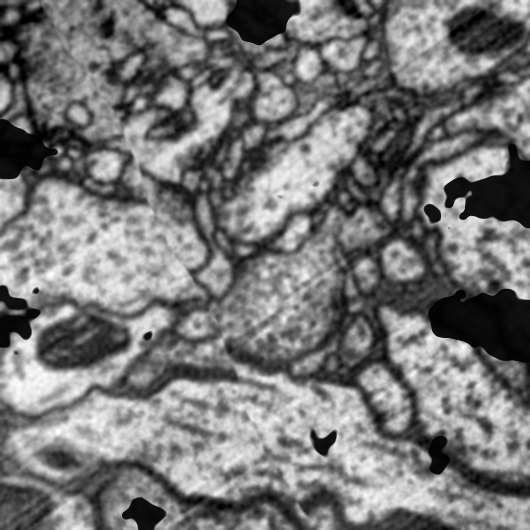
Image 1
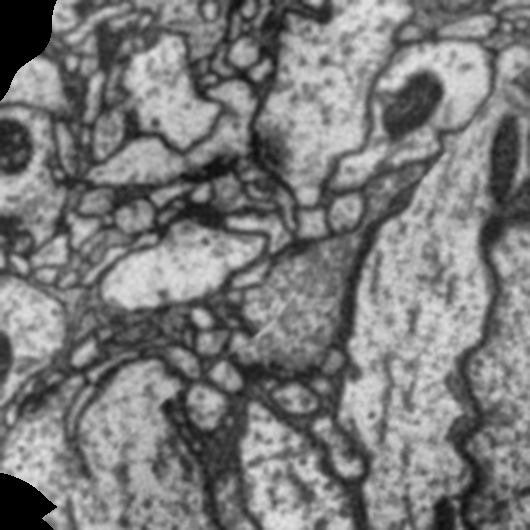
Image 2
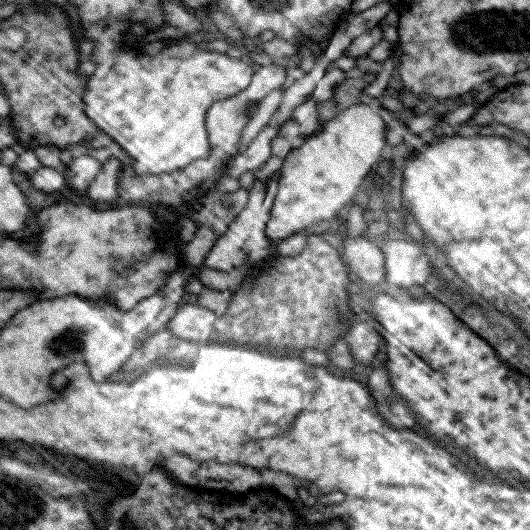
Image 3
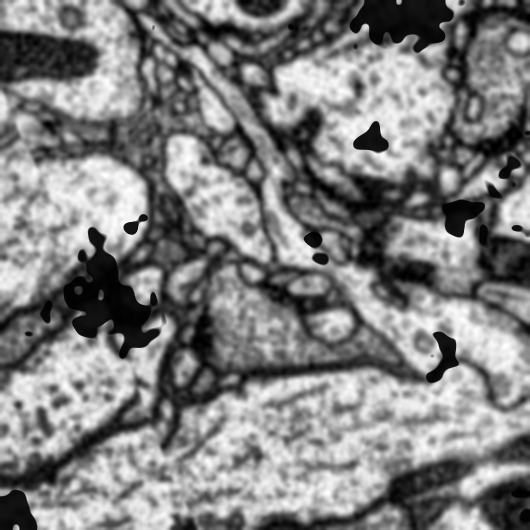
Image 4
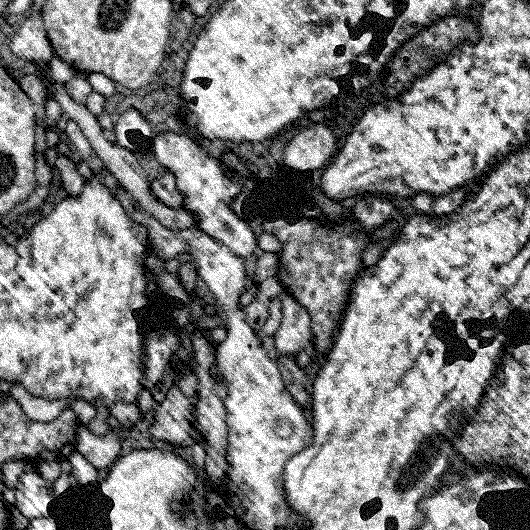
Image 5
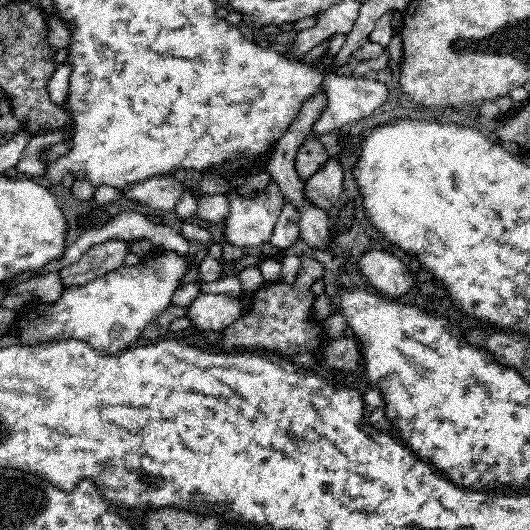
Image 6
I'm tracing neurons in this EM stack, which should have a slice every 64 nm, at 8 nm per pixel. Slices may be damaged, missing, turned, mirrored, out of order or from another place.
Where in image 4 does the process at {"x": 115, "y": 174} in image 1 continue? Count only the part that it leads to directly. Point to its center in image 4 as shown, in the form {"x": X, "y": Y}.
{"x": 449, "y": 183}

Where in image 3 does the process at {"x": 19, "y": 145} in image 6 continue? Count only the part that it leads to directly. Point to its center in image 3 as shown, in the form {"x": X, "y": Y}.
{"x": 28, "y": 163}

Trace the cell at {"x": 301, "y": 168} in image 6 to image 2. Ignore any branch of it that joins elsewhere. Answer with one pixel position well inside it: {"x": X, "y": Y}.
{"x": 135, "y": 218}

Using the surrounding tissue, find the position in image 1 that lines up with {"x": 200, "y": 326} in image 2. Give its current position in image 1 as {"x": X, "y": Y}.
{"x": 354, "y": 212}

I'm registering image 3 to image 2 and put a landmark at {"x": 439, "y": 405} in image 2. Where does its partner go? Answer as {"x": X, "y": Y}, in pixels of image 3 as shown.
{"x": 314, "y": 476}

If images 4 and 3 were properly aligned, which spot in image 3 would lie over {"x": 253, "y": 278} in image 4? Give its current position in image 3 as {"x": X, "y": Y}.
{"x": 289, "y": 252}

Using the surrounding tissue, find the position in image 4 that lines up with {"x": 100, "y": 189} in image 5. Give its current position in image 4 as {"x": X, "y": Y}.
{"x": 247, "y": 99}

